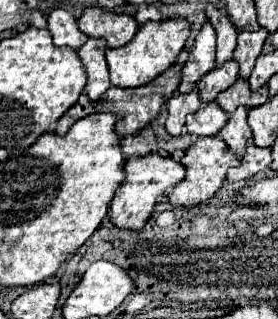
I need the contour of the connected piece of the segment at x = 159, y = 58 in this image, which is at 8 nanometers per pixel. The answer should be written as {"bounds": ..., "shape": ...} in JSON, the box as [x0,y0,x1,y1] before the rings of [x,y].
{"bounds":[106,18,190,88],"shape":[[[168,18],[162,22],[146,22],[140,26],[136,32],[134,40],[122,48],[108,48],[106,52],[106,62],[110,68],[110,80],[118,88],[136,88],[142,84],[152,82],[156,76],[166,72],[176,58],[180,56],[186,40],[190,36],[190,26],[182,18]]]}

